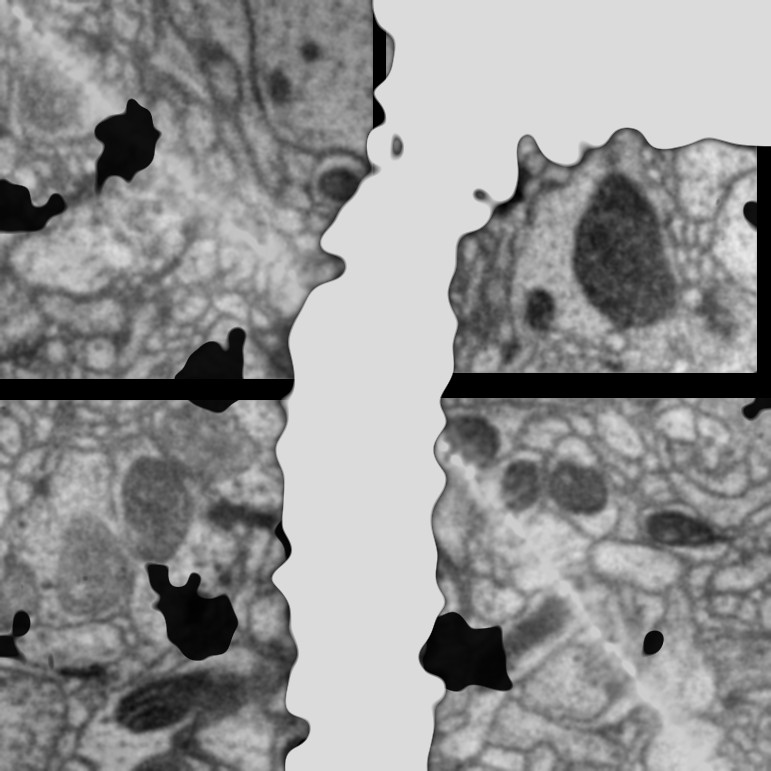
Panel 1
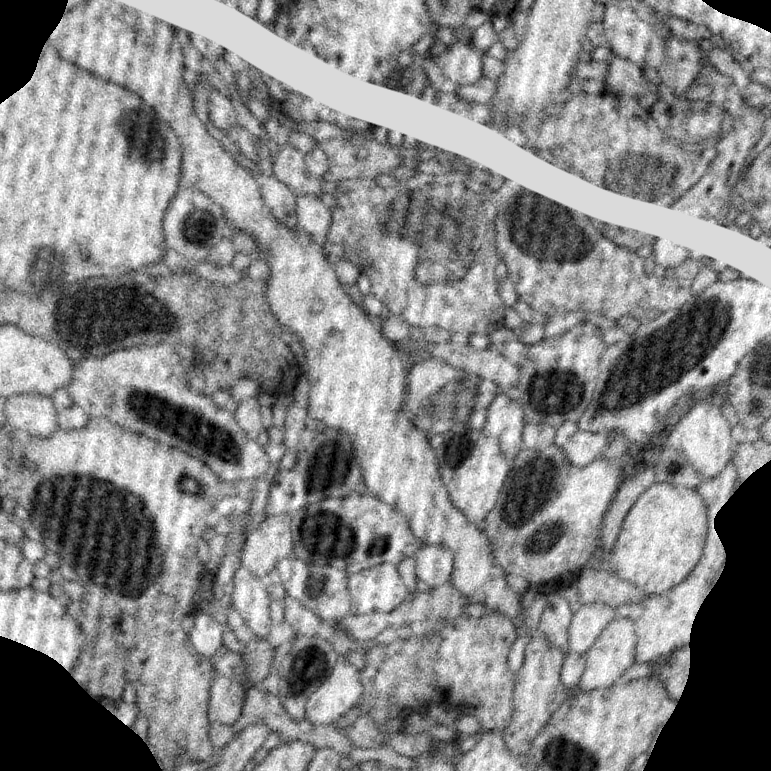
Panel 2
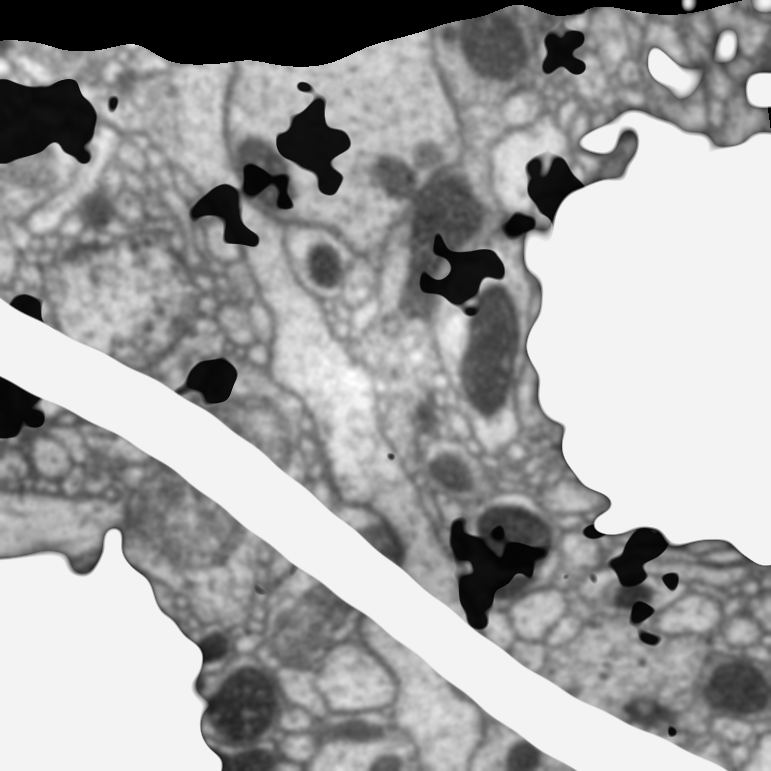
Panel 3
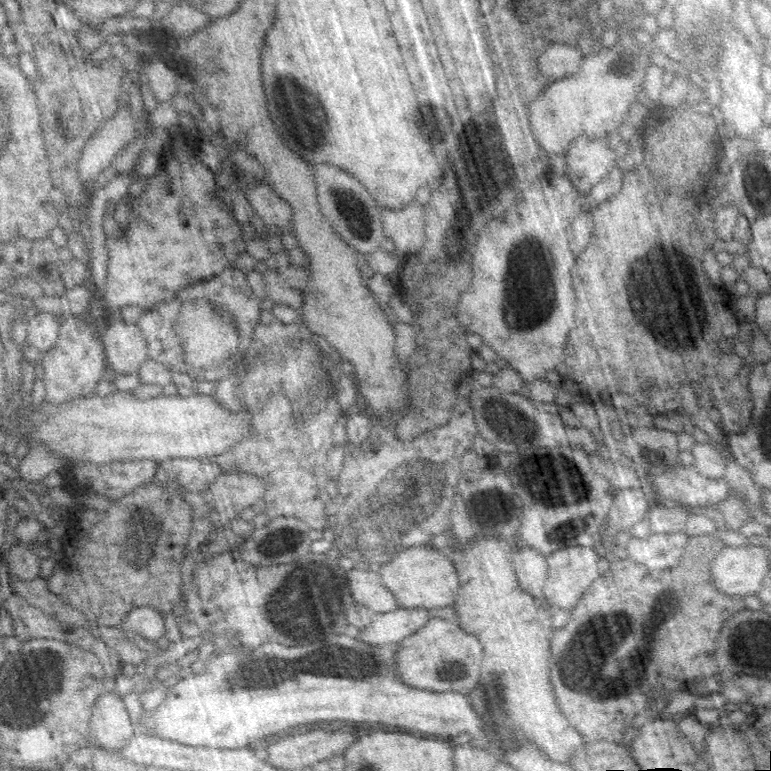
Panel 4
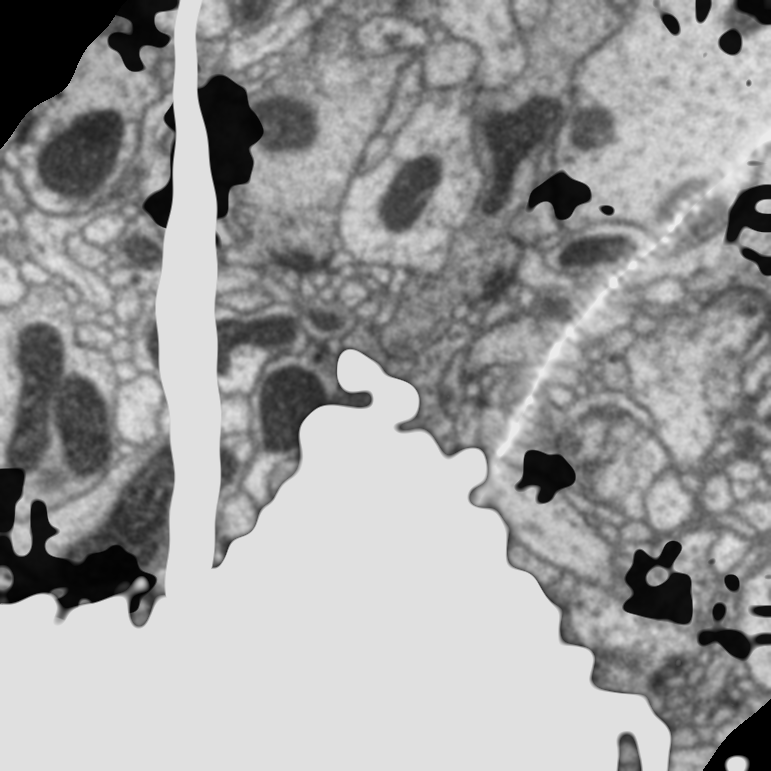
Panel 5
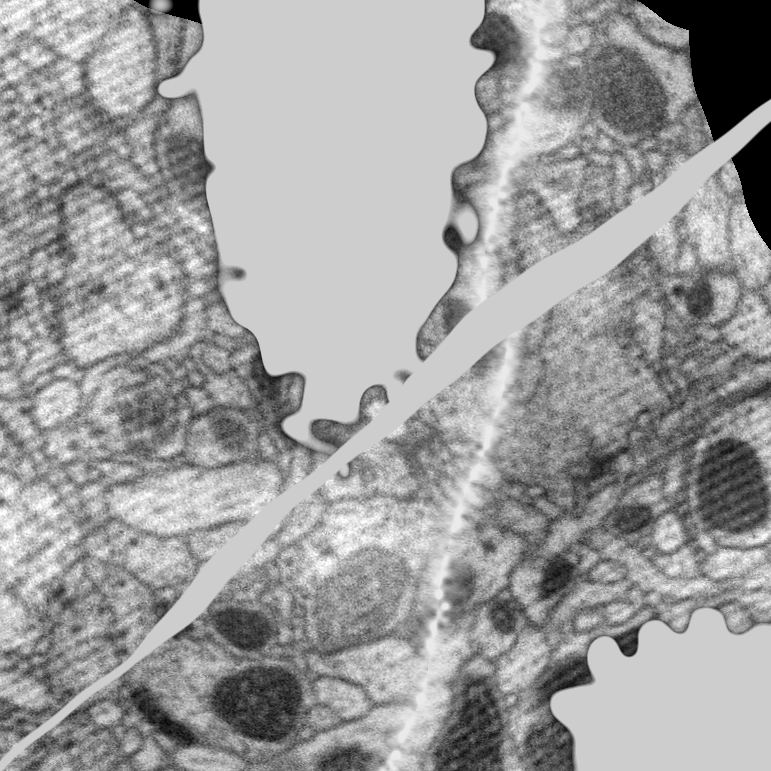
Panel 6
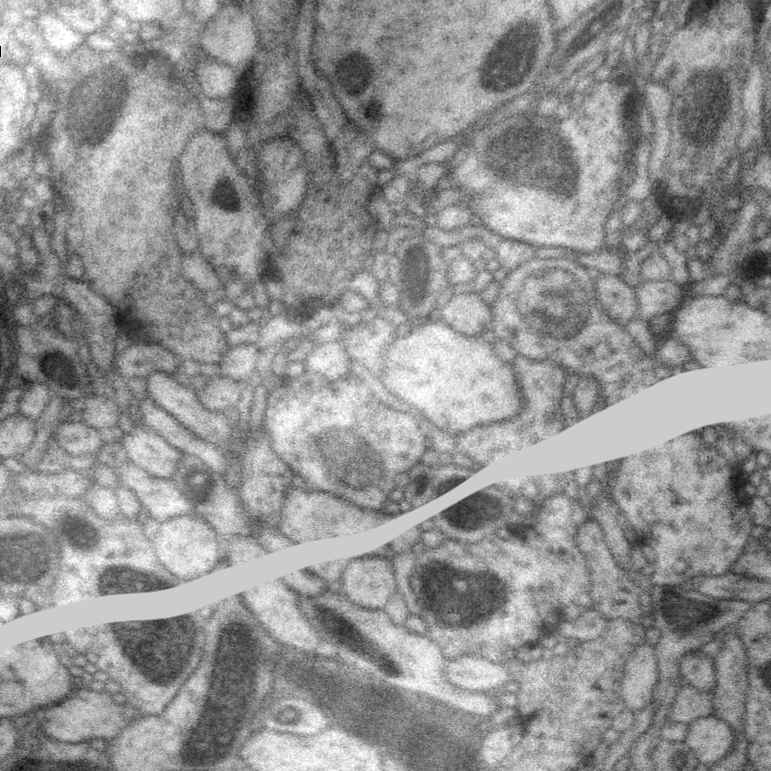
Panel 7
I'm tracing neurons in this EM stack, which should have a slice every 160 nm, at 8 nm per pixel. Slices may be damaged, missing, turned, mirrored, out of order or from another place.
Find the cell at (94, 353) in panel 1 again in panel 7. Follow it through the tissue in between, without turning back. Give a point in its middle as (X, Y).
(616, 300)

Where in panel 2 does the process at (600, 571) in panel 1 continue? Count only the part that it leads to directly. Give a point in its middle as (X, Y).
(343, 690)

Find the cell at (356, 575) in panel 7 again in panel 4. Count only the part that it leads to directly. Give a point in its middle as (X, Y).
(366, 587)

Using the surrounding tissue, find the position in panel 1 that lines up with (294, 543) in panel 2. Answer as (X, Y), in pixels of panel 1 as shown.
(557, 457)

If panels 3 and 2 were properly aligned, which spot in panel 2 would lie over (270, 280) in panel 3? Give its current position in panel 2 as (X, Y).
(243, 193)

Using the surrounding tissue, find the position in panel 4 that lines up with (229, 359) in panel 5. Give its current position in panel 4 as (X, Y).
(576, 526)

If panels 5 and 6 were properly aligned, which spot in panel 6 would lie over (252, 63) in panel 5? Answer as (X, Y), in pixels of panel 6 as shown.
(668, 325)

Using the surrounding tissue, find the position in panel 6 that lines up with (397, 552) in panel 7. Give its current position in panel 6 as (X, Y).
(322, 678)

